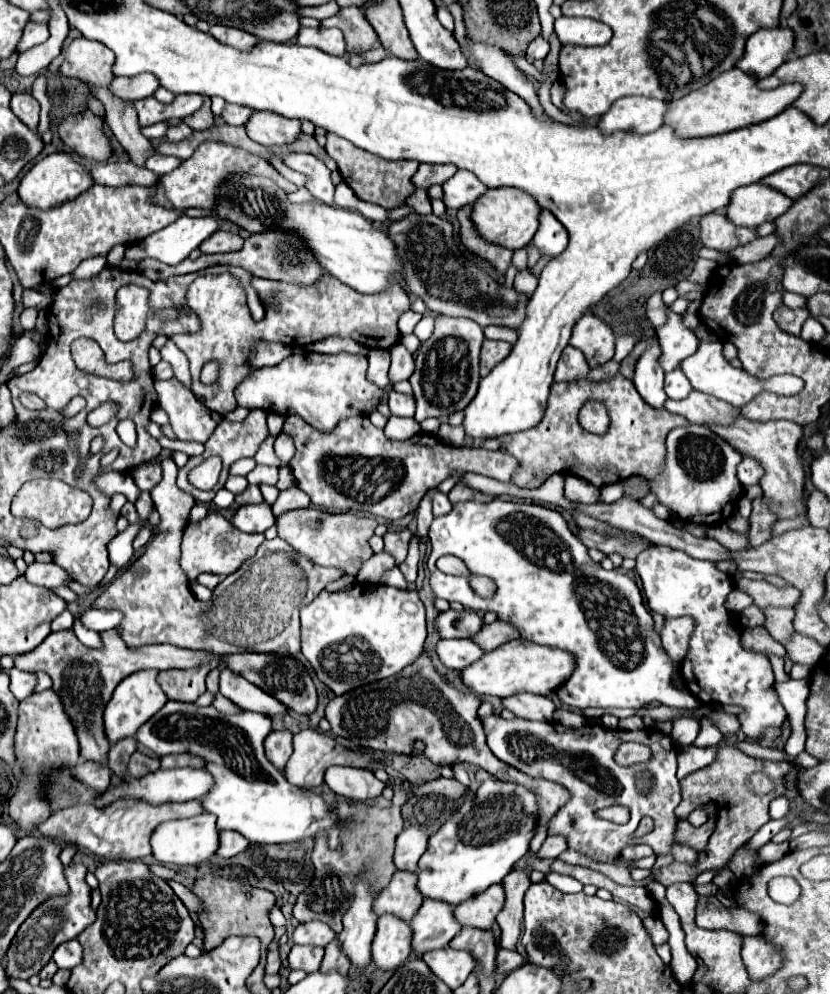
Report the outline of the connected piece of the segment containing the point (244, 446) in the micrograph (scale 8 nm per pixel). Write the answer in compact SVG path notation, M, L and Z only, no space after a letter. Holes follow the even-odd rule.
M251 410L251 414L249 414L243 422L229 422L229 420L221 420L221 422L217 424L217 428L213 430L211 438L205 442L205 452L203 452L201 456L191 456L191 458L189 458L189 462L187 462L187 464L179 470L177 486L179 486L181 490L185 490L185 492L193 494L193 498L195 498L197 502L211 502L211 500L213 500L213 496L215 496L215 492L217 492L219 488L223 488L223 486L225 486L225 480L227 480L227 476L229 476L229 466L231 466L233 462L237 462L239 458L251 458L251 456L255 456L255 452L257 452L259 444L261 444L261 442L269 436L269 430L267 430L267 422L265 422L265 418L267 418L267 412L265 412L265 410ZM209 454L217 454L217 456L221 456L221 458L227 458L227 462L223 462L221 478L219 478L219 482L217 482L215 490L213 490L213 492L201 492L201 490L195 490L195 488L187 482L187 474L189 474L189 470L191 470L191 468L195 468L197 464L201 464L201 462L203 462Z

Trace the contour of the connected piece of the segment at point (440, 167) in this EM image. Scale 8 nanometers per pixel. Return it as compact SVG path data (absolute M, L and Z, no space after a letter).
M419 164L419 170L413 176L413 184L417 188L427 188L431 184L443 184L455 172L457 168L453 164Z

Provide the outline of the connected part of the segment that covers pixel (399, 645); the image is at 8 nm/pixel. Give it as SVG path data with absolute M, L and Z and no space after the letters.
M355 584L349 590L327 592L323 590L309 606L301 608L301 652L315 668L317 678L327 684L335 694L353 690L353 686L363 686L365 682L375 682L401 672L405 666L415 662L427 638L425 630L425 606L419 600L417 590L397 590L385 584Z

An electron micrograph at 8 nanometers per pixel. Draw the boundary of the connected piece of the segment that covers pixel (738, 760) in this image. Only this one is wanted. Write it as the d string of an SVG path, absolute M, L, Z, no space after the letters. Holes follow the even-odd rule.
M733 736L723 738L717 760L715 760L711 766L701 768L701 770L697 770L697 772L685 776L685 778L681 780L681 796L683 796L683 800L681 800L681 804L679 804L679 818L687 818L691 810L695 810L699 804L707 804L707 802L715 802L715 804L717 804L719 818L717 818L715 830L709 838L705 852L701 852L701 862L697 862L699 866L681 866L681 864L671 864L671 866L661 868L661 870L659 870L659 882L661 882L663 886L675 884L675 882L693 882L695 876L701 874L701 872L705 872L705 870L723 868L723 866L729 862L729 858L735 854L737 846L745 844L745 842L747 842L747 840L749 840L749 838L751 838L751 836L753 836L753 834L755 834L763 824L767 824L767 822L771 820L771 818L769 818L769 802L785 792L785 786L783 786L783 784L785 784L785 776L787 776L787 772L789 772L789 762L769 762L769 760L759 760L759 758L755 760L755 758L749 758L749 756L743 754L741 750L733 748L733 740L735 740ZM757 772L763 772L763 774L767 774L767 776L773 780L773 790L771 790L769 794L759 796L759 794L755 794L753 788L747 786L749 776L751 776L751 774L757 774Z

